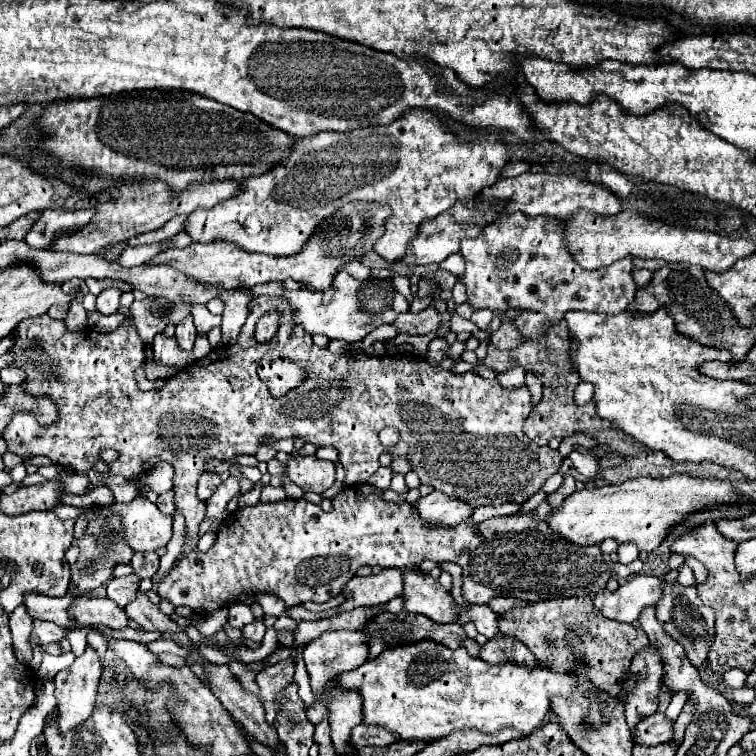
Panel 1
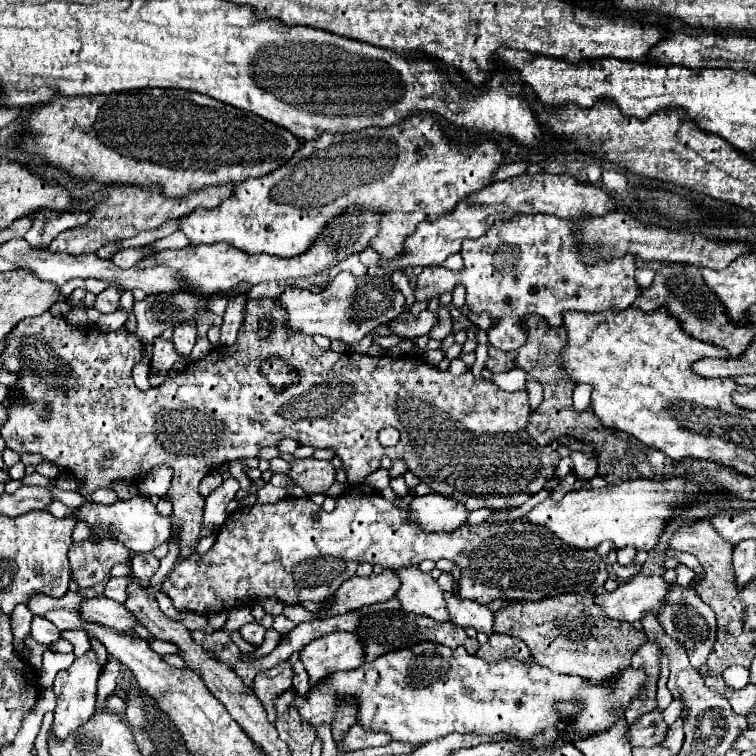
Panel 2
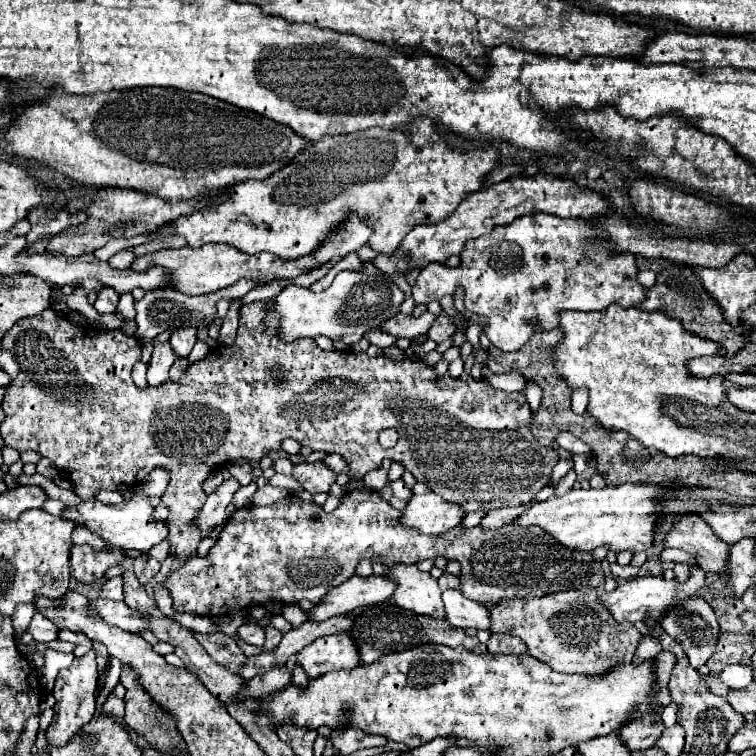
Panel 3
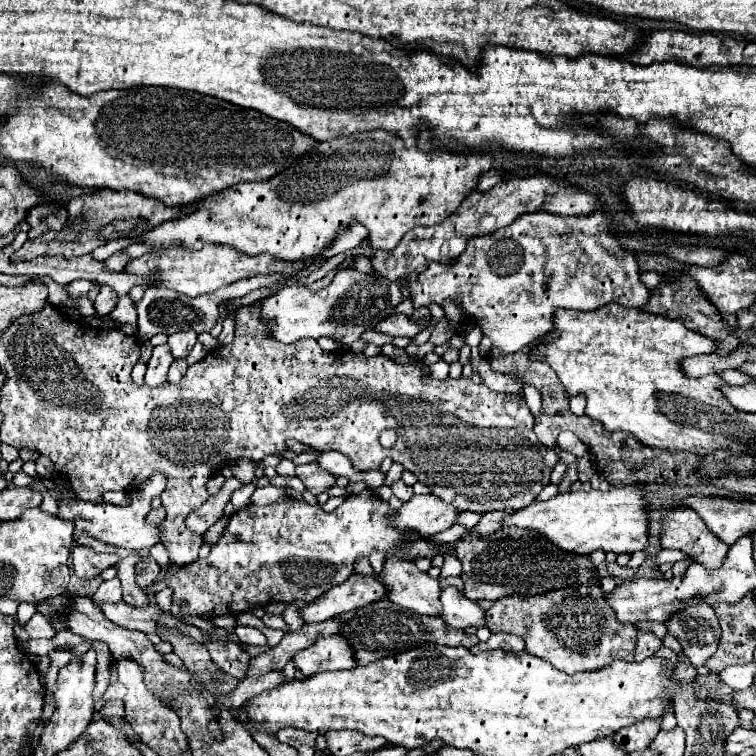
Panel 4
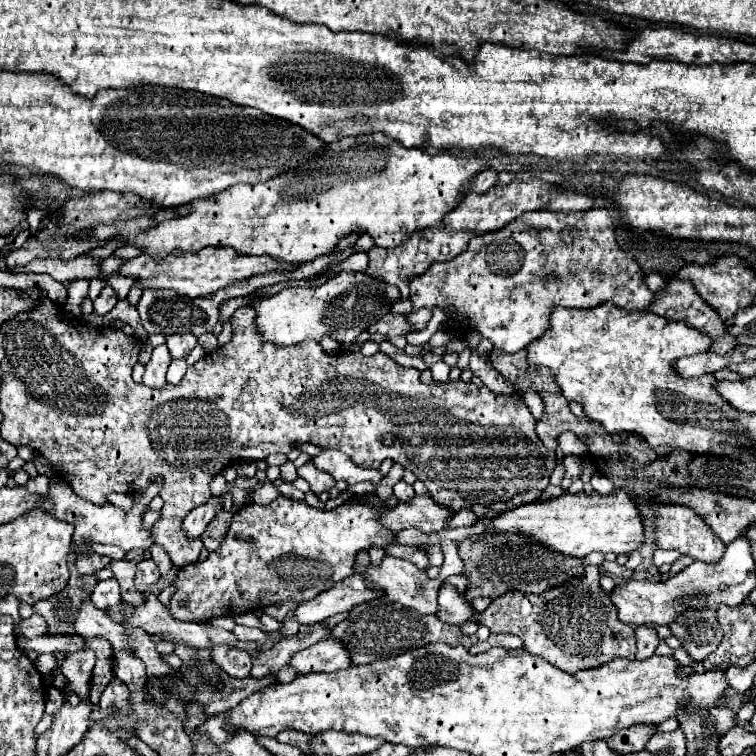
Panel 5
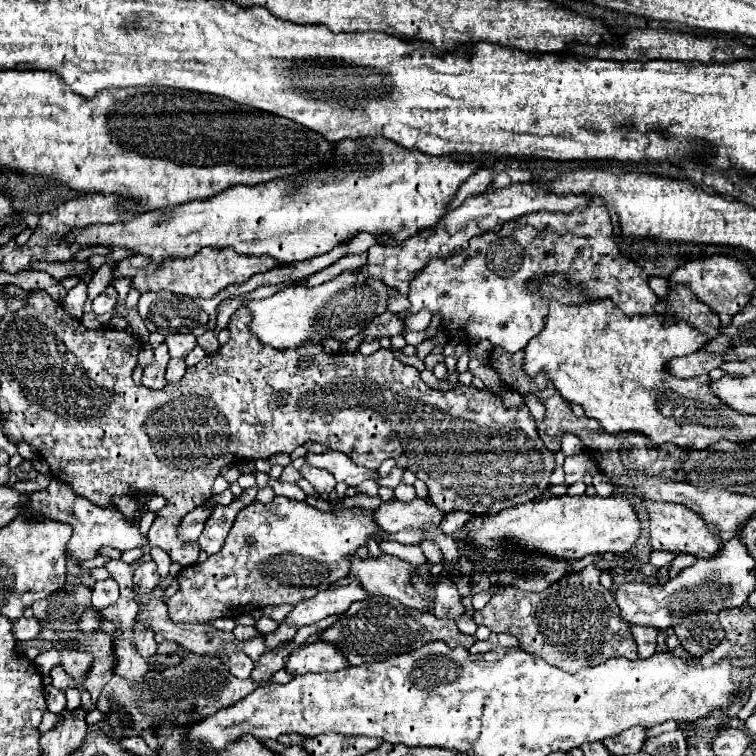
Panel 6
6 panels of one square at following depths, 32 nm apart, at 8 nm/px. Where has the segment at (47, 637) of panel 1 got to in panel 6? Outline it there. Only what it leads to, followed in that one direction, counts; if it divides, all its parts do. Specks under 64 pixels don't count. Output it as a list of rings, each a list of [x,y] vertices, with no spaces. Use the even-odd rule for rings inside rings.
[[[22,616],[18,620],[12,620],[12,636],[16,636],[16,640],[20,640],[20,642],[36,638],[38,632],[40,632],[40,624],[36,618]]]

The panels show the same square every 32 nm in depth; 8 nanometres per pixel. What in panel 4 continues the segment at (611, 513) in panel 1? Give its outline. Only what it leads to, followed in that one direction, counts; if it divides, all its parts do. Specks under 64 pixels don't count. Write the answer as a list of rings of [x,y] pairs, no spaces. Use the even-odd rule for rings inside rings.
[[[634,486],[612,488],[608,492],[600,490],[578,490],[558,494],[546,502],[532,502],[516,510],[514,514],[504,516],[502,528],[518,526],[534,530],[538,536],[544,536],[550,544],[556,544],[560,550],[570,554],[590,554],[594,550],[614,552],[614,554],[630,554],[642,550],[646,542],[646,516],[644,516],[646,500],[640,496],[640,490]]]

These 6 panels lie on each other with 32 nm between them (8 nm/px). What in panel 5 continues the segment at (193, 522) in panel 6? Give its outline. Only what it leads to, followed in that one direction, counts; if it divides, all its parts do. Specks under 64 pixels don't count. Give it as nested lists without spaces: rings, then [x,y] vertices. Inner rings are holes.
[[[212,496],[206,504],[194,508],[183,520],[183,532],[185,535],[192,538],[192,540],[198,538],[220,508],[222,508],[220,496]],[[187,524],[190,524],[190,527]]]

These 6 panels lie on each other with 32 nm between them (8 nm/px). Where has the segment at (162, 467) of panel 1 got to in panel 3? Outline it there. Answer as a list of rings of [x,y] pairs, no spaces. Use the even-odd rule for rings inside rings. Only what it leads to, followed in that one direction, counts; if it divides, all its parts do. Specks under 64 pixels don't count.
[[[154,470],[150,474],[150,479],[142,482],[136,488],[136,492],[130,496],[130,500],[122,504],[102,504],[102,502],[80,502],[78,506],[66,506],[62,512],[62,518],[68,518],[76,522],[76,526],[86,526],[92,534],[100,536],[104,542],[112,546],[120,546],[124,550],[138,550],[138,552],[148,552],[152,546],[160,544],[168,530],[164,522],[154,522],[152,520],[152,496],[162,496],[162,492],[168,486],[168,472],[164,470]]]

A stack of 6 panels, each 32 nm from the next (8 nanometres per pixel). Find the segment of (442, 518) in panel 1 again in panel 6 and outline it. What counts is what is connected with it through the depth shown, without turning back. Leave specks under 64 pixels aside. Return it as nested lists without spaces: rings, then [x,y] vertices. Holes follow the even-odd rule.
[[[416,498],[412,502],[388,500],[382,502],[372,512],[372,520],[386,532],[398,532],[404,528],[424,528],[428,524],[440,524],[442,510],[438,510],[432,502]]]

